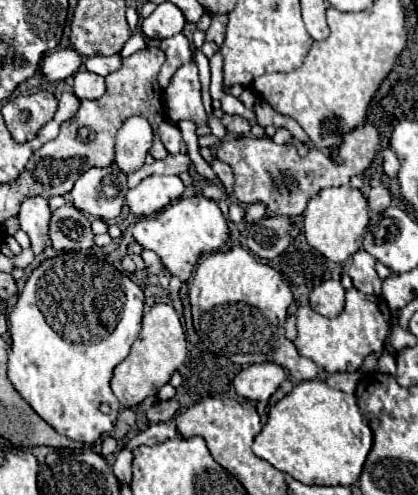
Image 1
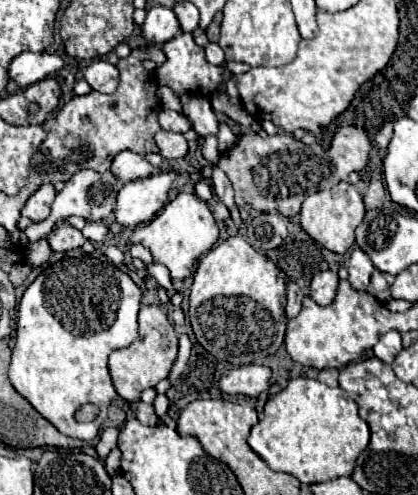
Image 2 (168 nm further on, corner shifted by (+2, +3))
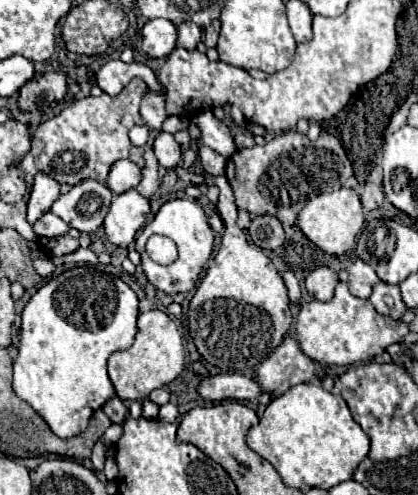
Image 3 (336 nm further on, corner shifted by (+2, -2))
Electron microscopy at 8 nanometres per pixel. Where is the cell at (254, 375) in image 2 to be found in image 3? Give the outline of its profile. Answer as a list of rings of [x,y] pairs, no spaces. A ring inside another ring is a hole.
[[[217,374],[217,376],[205,378],[199,384],[199,394],[211,402],[255,400],[261,394],[261,386],[253,378],[247,378],[241,374]]]

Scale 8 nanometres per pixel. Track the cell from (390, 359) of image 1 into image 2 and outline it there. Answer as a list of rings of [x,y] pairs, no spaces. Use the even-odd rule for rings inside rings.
[[[389,331],[385,333],[379,343],[373,347],[373,353],[375,357],[383,359],[385,363],[391,363],[395,359],[395,355],[401,351],[401,333],[399,331]]]

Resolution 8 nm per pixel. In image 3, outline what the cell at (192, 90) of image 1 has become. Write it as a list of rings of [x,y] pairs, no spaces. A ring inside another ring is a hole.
[[[201,112],[191,122],[197,124],[201,130],[201,144],[213,148],[215,152],[223,154],[225,158],[229,158],[237,150],[233,136],[229,134],[229,128],[221,120],[217,120],[213,116],[213,112]]]

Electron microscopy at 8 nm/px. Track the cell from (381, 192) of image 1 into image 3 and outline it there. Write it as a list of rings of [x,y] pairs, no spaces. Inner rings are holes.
[[[367,182],[367,184],[363,186],[361,204],[363,204],[365,210],[375,210],[375,208],[379,208],[379,206],[383,204],[383,200],[385,200],[385,194],[383,194],[381,186],[375,186],[375,184],[371,184],[371,182]]]

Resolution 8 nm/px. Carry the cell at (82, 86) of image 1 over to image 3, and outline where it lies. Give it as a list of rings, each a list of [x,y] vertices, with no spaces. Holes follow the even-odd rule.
[[[109,60],[105,62],[99,72],[95,74],[95,80],[97,80],[97,86],[109,94],[109,96],[117,96],[127,84],[131,78],[139,76],[151,92],[159,92],[163,94],[165,88],[159,84],[159,80],[155,78],[153,70],[145,64],[137,64],[137,62],[131,62],[131,64],[125,64],[121,60]]]

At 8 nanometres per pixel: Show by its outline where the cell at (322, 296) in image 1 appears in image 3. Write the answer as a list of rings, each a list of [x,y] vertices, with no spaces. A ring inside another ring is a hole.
[[[321,266],[321,268],[315,268],[315,270],[307,276],[305,288],[307,288],[307,292],[309,292],[311,298],[321,300],[321,302],[329,302],[329,300],[333,298],[333,292],[335,292],[337,282],[339,282],[337,274],[335,274],[331,268]]]

